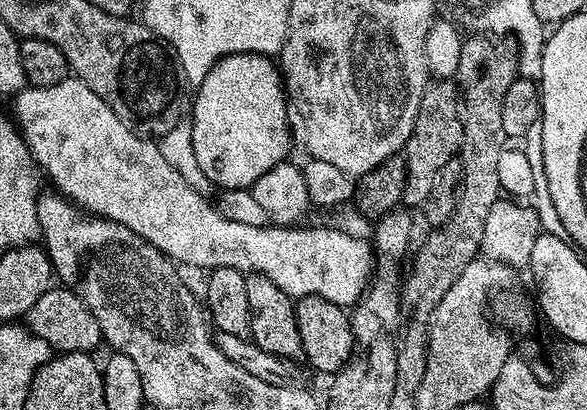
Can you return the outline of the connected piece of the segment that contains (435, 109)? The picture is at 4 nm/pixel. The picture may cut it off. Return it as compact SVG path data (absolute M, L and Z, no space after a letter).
M437 79L425 88L419 101L419 113L415 113L415 125L411 137L403 148L407 165L406 184L403 185L402 204L409 209L421 209L435 186L435 177L452 159L458 158L463 141L461 120L461 96L456 82Z

